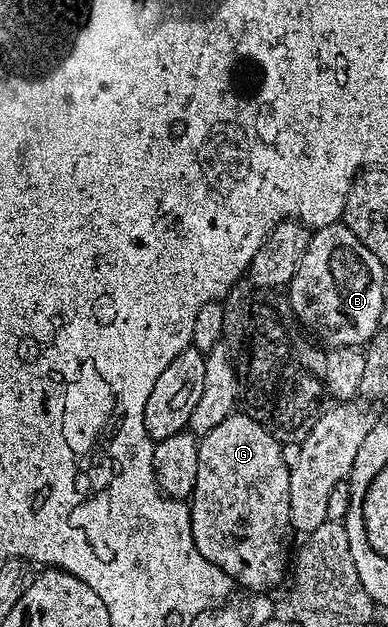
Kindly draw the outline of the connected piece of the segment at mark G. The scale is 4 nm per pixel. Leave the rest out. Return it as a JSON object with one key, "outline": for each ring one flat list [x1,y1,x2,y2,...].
{"outline":[[233,414,229,418,225,418,225,422,221,422,221,426,213,426,213,430,209,430,209,434,205,434,199,440,199,457,197,458,197,482,195,488,191,491,189,497,189,507,191,509,191,529,193,530,193,542,197,546,197,550,201,554,201,558,205,558,209,562,213,562,213,566,217,566,221,570,225,570,225,574,236,585,239,584,243,588,248,588,251,592,267,592,270,588,275,588,283,580,283,575,289,572,289,552,287,556,287,535,292,535,293,529,291,519,289,518,289,478,291,477,291,469,289,460,283,457,284,449,278,440,269,434,269,430,265,430,265,426,261,426,253,417,246,414]]}

